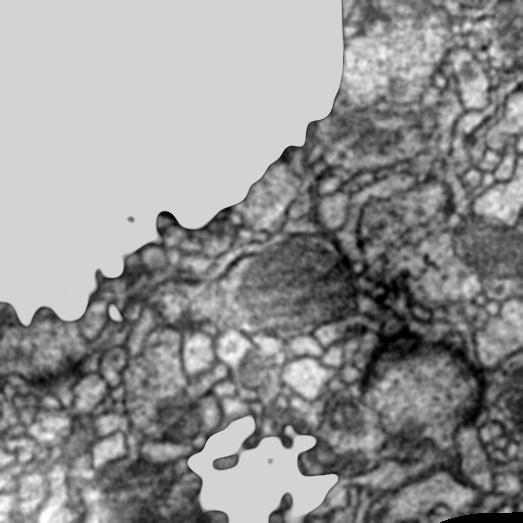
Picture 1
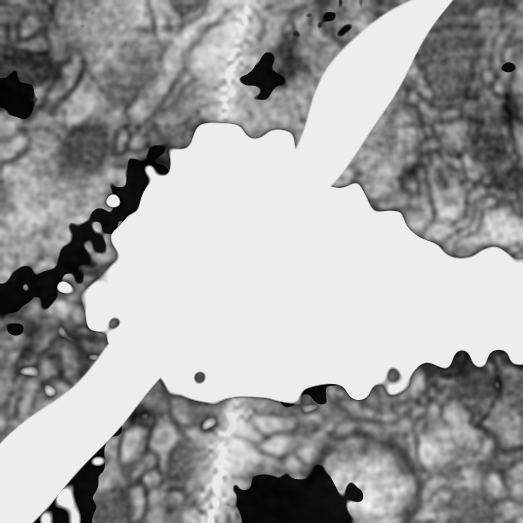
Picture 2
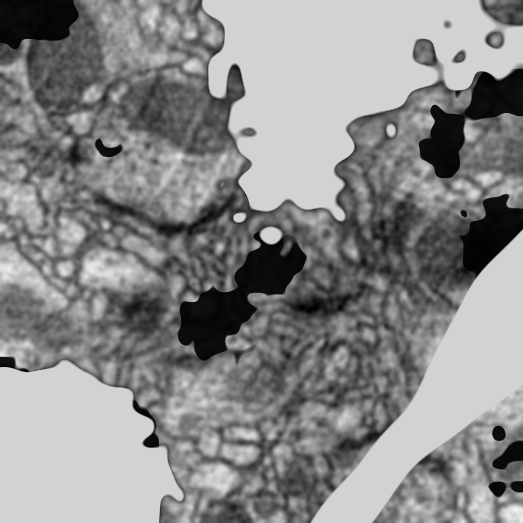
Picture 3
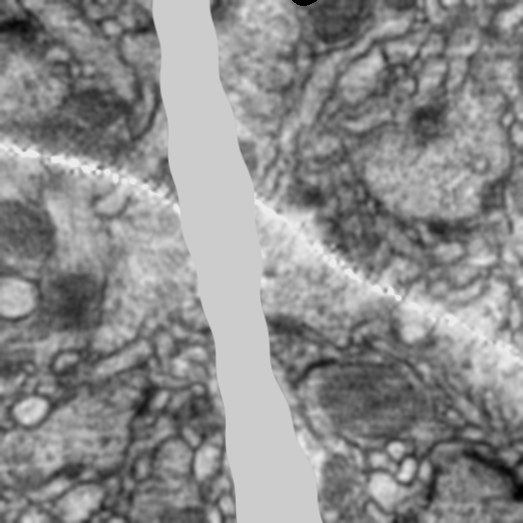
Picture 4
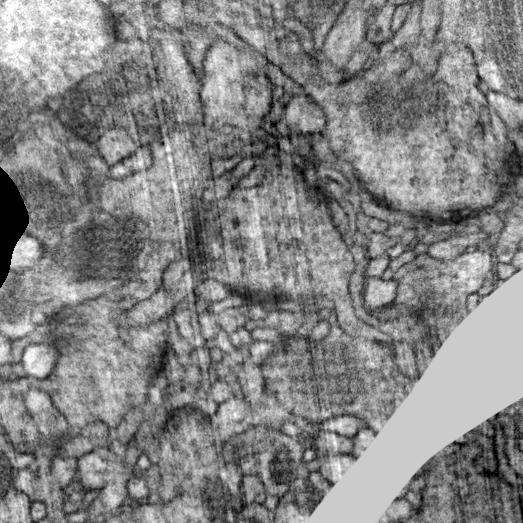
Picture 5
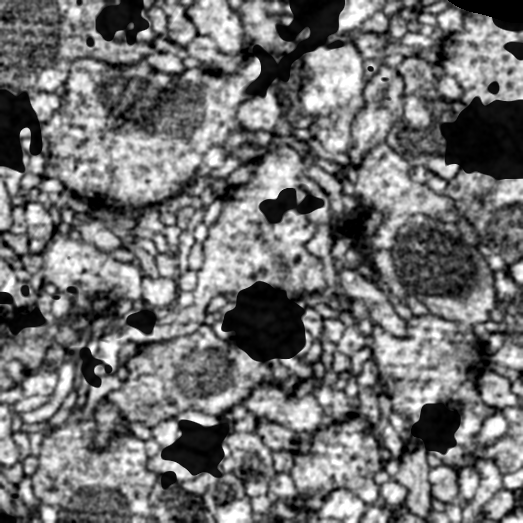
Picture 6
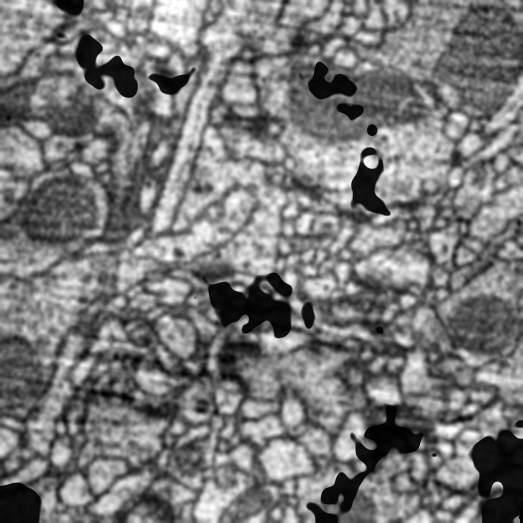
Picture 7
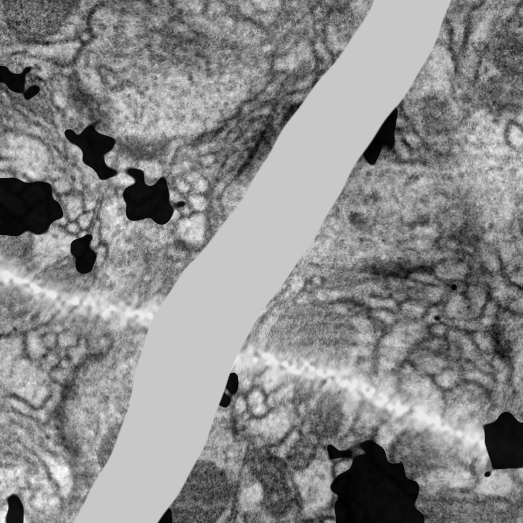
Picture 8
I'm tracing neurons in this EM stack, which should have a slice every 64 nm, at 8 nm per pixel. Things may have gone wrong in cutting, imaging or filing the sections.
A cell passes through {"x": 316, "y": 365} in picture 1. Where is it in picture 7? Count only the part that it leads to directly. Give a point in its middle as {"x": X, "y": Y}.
{"x": 281, "y": 458}

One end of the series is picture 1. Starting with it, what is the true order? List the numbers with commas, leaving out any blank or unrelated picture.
1, 2, 4, 8, 5, 6, 3, 7

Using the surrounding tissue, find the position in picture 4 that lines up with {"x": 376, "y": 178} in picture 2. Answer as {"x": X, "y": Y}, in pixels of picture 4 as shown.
{"x": 460, "y": 198}

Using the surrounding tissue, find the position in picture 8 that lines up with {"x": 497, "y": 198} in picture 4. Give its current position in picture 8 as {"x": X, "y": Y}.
{"x": 97, "y": 115}

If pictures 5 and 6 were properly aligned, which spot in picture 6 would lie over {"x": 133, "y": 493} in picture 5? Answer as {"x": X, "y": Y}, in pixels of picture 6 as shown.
{"x": 400, "y": 501}

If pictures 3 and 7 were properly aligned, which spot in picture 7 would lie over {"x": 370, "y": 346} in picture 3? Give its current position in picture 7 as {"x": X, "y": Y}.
{"x": 133, "y": 313}

